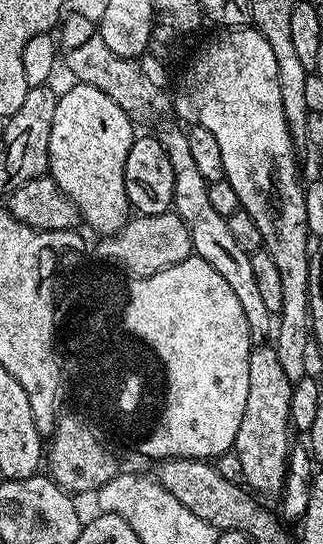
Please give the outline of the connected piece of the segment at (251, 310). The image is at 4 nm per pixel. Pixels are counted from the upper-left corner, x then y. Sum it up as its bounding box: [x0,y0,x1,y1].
[154,124,274,346]

